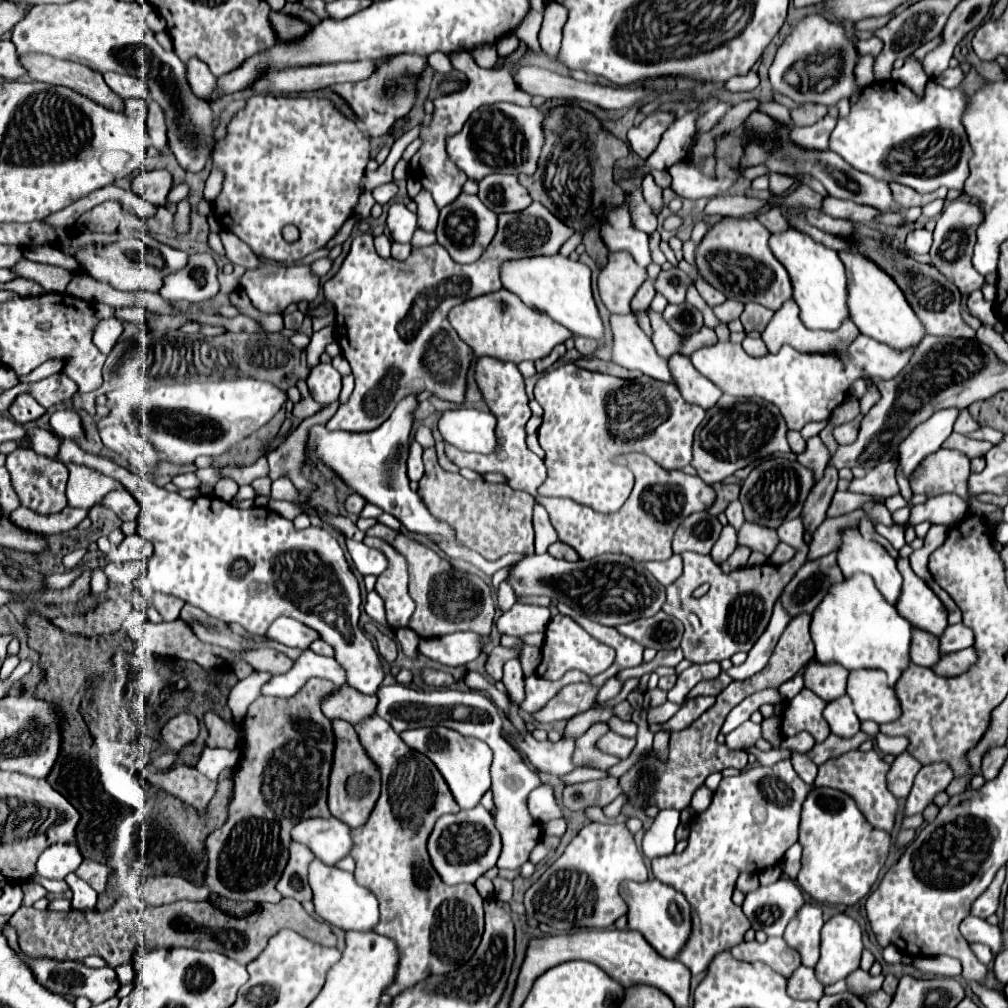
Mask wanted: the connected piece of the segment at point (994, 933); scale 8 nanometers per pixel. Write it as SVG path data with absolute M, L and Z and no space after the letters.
M966 916L960 924L960 932L968 942L984 942L992 948L994 954L1002 952L1002 934L998 926L992 926L982 918Z

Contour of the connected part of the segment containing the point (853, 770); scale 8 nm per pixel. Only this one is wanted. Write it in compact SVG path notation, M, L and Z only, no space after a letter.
M850 750L850 752L840 754L838 758L826 760L822 766L818 766L818 776L814 780L814 786L818 786L818 788L828 786L828 788L836 788L840 792L846 792L848 796L854 798L858 808L862 808L862 814L866 816L866 820L870 820L870 824L874 824L874 828L890 832L894 826L898 800L886 788L888 768L890 766L874 750L870 750L870 752Z

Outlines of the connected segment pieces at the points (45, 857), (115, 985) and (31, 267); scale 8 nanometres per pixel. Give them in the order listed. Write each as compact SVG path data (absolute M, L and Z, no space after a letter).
M52 844L38 858L38 874L44 878L64 880L82 862L82 854L74 844Z
M48 960L42 978L50 992L62 996L66 996L66 992L72 996L84 996L92 1004L112 998L120 988L116 972L110 966L88 968L78 960Z
M20 260L14 272L20 272L24 278L30 278L38 282L46 292L64 292L66 284L70 280L70 272L58 266L48 266L48 264L38 264L30 260Z

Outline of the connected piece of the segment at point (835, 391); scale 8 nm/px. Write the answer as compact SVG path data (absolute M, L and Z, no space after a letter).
M860 334L852 342L852 346L846 350L846 354L842 354L842 356L834 356L834 354L802 354L802 352L796 352L794 348L790 348L790 346L784 346L778 354L766 354L762 358L754 358L754 356L746 354L740 344L718 342L716 346L702 348L702 350L694 352L690 356L690 360L692 360L694 368L702 376L712 380L718 388L722 388L724 394L744 396L744 398L758 396L758 398L762 398L766 402L772 402L774 406L780 408L780 412L782 412L782 416L784 416L784 420L788 424L788 430L802 430L802 426L808 424L808 422L828 420L830 414L844 402L850 384L854 380L858 380L862 374L868 374L872 380L890 380L908 364L912 352L914 352L914 348L910 348L910 352L894 352L894 348Z

